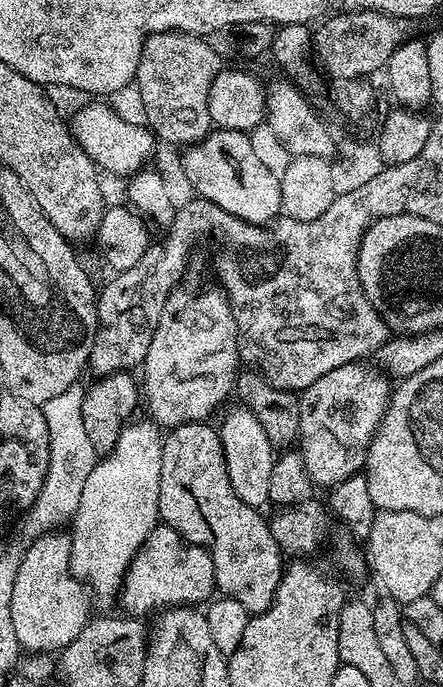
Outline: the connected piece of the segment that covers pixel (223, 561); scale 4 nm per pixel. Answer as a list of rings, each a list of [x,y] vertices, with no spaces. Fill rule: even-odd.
[[[206,422],[179,424],[163,437],[162,478],[158,498],[160,520],[168,523],[167,527],[173,533],[176,531],[177,537],[185,536],[188,539],[185,541],[189,545],[204,549],[212,557],[212,578],[221,597],[242,602],[242,606],[246,606],[250,614],[265,612],[272,604],[274,594],[280,585],[282,564],[276,559],[281,559],[282,553],[274,542],[269,521],[263,520],[260,517],[261,513],[247,500],[240,500],[234,494],[230,478],[226,474],[220,437],[217,429],[209,426]]]

